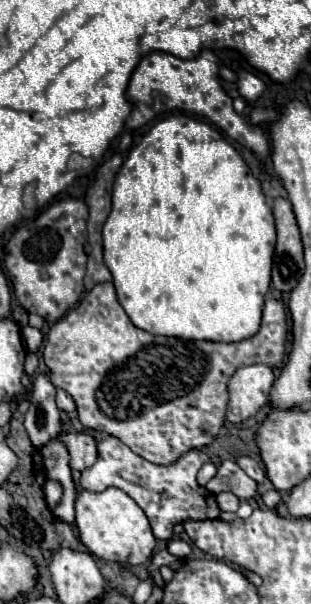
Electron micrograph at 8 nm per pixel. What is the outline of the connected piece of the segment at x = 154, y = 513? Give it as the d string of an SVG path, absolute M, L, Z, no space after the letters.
M103 436L97 442L97 452L99 452L97 462L81 472L81 480L79 480L81 488L89 492L119 488L125 494L129 494L147 514L155 538L171 540L175 524L183 524L187 520L211 520L221 516L221 508L215 500L215 494L203 492L201 486L197 484L197 472L205 462L209 462L209 456L205 452L191 450L189 454L181 456L177 464L157 466L137 456L129 446L125 446L115 436Z

